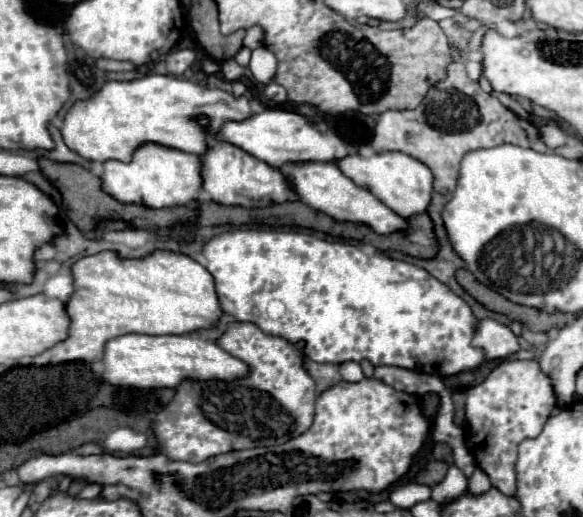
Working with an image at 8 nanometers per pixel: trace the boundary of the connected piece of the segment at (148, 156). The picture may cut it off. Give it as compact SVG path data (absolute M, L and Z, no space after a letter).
M155 142L141 144L129 164L123 162L105 162L101 174L101 188L109 196L119 202L143 204L149 208L169 208L181 206L197 200L197 192L201 190L199 182L199 156L161 146Z

